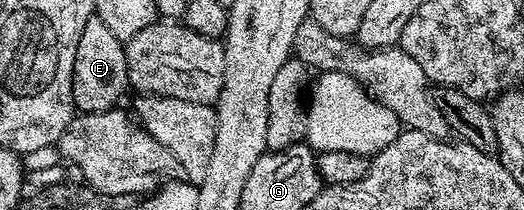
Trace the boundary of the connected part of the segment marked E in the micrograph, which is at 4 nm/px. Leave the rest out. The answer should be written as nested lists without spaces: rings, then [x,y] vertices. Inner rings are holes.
[[[93,17],[86,20],[82,36],[78,36],[78,52],[74,52],[72,95],[77,111],[82,114],[103,114],[111,111],[116,100],[129,89],[126,68],[125,43],[102,20]]]

